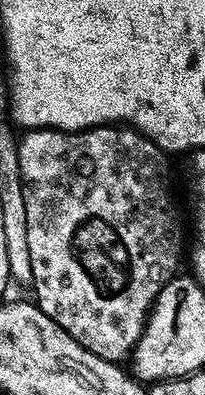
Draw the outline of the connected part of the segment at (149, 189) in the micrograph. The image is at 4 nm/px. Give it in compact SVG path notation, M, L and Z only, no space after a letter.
M100 125L97 129L84 129L78 133L64 133L62 129L30 129L19 141L19 167L21 181L25 185L27 203L27 243L31 247L31 271L33 272L32 292L37 292L35 304L54 320L55 323L101 359L125 363L133 356L133 350L145 333L149 315L159 295L178 276L181 252L185 249L185 229L181 226L181 213L173 198L173 169L169 166L170 154L160 149L144 133L132 127Z

